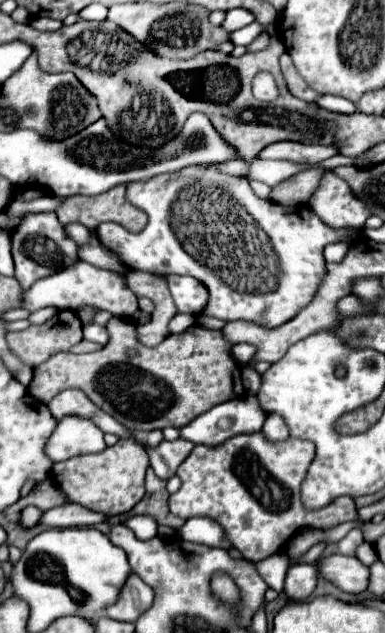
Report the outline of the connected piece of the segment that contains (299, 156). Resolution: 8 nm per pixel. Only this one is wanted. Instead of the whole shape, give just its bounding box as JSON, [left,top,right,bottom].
[258,141,338,164]

